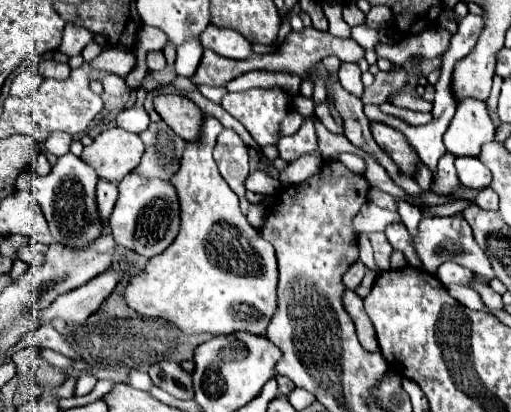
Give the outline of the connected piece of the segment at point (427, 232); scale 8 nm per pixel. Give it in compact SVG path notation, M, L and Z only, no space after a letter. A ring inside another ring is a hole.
M461 213L451 215L451 217L423 217L419 223L419 233L417 233L417 237L413 237L413 243L415 243L417 255L423 261L423 269L429 273L435 273L441 263L453 261L453 263L467 267L471 273L485 277L487 281L495 279L495 271L493 271L487 255L475 243L473 231Z

